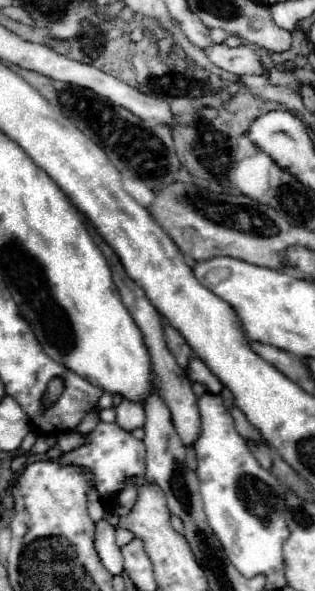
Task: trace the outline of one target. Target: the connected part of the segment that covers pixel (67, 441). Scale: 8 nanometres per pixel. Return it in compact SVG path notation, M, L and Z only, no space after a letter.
M71 430L71 432L63 432L63 434L57 436L57 448L59 448L61 452L69 452L69 450L81 446L83 440L85 440L85 438L79 436L75 430Z

